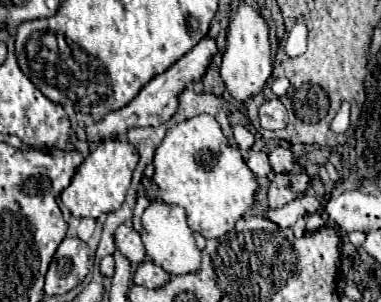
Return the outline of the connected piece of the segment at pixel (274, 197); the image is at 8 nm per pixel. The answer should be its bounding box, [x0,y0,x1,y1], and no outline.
[267,173,307,207]

